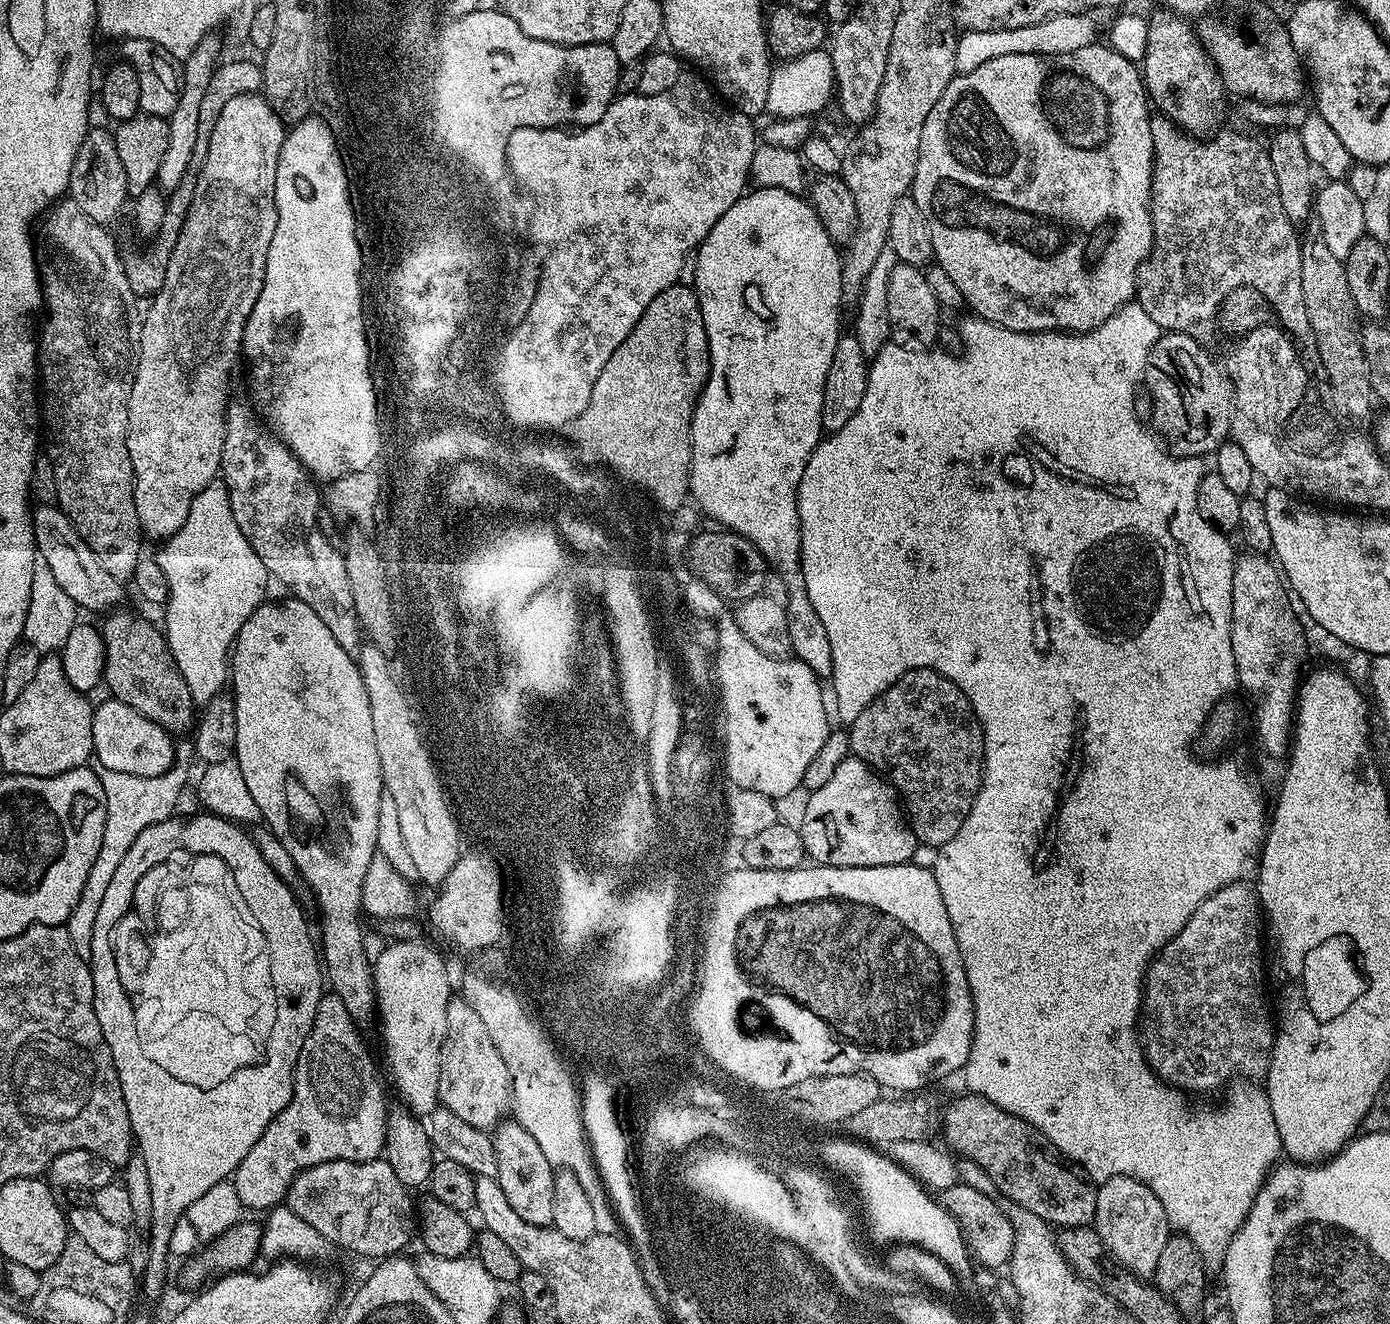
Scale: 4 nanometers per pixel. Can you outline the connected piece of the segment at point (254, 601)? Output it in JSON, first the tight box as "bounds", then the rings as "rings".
{"bounds":[158,482,270,705],"rings":[[[213,482],[192,497],[186,522],[173,536],[163,541],[164,548],[158,555],[158,563],[168,583],[168,603],[164,616],[163,631],[166,633],[168,651],[172,661],[184,679],[188,693],[197,705],[210,703],[221,695],[226,684],[226,661],[230,649],[236,642],[236,635],[242,630],[246,618],[265,603],[264,587],[270,584],[268,571],[262,566],[258,554],[250,546],[248,538],[242,534],[234,514],[230,510],[230,498],[223,483]]]}

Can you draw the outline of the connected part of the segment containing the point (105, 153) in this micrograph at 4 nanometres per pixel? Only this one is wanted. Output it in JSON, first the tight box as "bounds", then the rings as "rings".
{"bounds":[66,127,130,225],"rings":[[[93,127],[84,135],[82,146],[74,158],[70,178],[66,189],[67,195],[94,222],[107,225],[120,212],[124,199],[130,196],[126,182],[126,170],[122,170],[122,158],[118,158],[116,137],[111,131]]]}

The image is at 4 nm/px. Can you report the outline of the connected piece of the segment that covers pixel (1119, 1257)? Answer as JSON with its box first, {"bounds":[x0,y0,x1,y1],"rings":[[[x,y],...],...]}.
{"bounds":[1092,1176,1170,1278],"rings":[[[1115,1176],[1096,1188],[1096,1213],[1092,1219],[1096,1239],[1109,1257],[1121,1264],[1125,1273],[1141,1278],[1155,1277],[1162,1246],[1170,1235],[1170,1225],[1162,1202],[1140,1180]]]}

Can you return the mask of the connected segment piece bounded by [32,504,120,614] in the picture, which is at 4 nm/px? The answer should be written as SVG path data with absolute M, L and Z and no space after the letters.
M50 504L37 509L35 507L32 513L37 555L50 570L58 586L83 611L86 609L102 614L113 609L112 606L120 596L116 581L102 570L94 552L86 546L64 512L58 506Z

